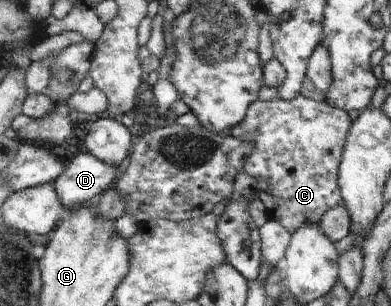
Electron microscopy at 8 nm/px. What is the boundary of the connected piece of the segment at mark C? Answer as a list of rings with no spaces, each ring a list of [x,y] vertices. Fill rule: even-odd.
[[[299,95],[287,101],[253,102],[244,119],[231,129],[234,138],[242,134],[252,137],[252,151],[244,157],[242,171],[257,180],[257,199],[265,206],[268,219],[276,221],[287,233],[292,234],[303,224],[316,224],[322,213],[340,203],[338,165],[350,124],[346,111]]]

